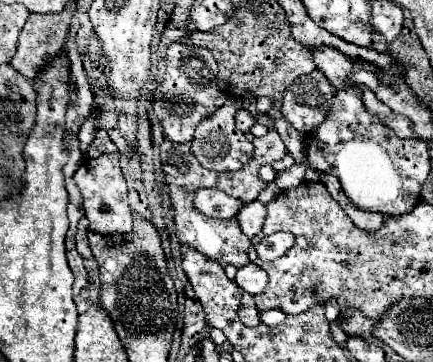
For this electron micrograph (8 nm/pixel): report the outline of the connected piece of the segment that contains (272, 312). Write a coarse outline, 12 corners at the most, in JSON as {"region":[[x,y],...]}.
{"region":[[278,308],[260,312],[260,322],[278,326],[286,314]]}

